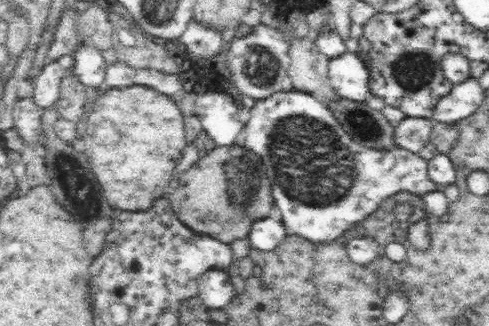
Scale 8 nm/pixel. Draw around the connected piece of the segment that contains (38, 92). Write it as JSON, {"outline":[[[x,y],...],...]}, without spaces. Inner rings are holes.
{"outline":[[[47,60],[43,69],[36,76],[32,99],[38,107],[48,107],[58,97],[60,82],[66,71],[57,60]]]}

